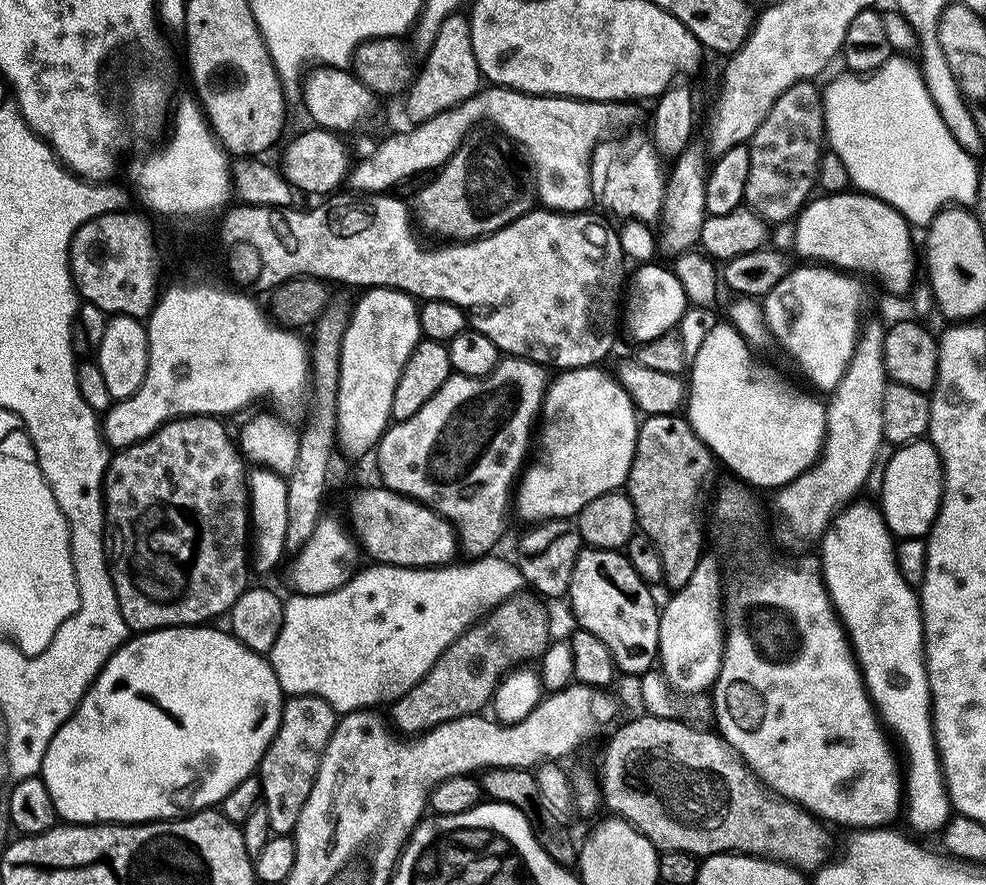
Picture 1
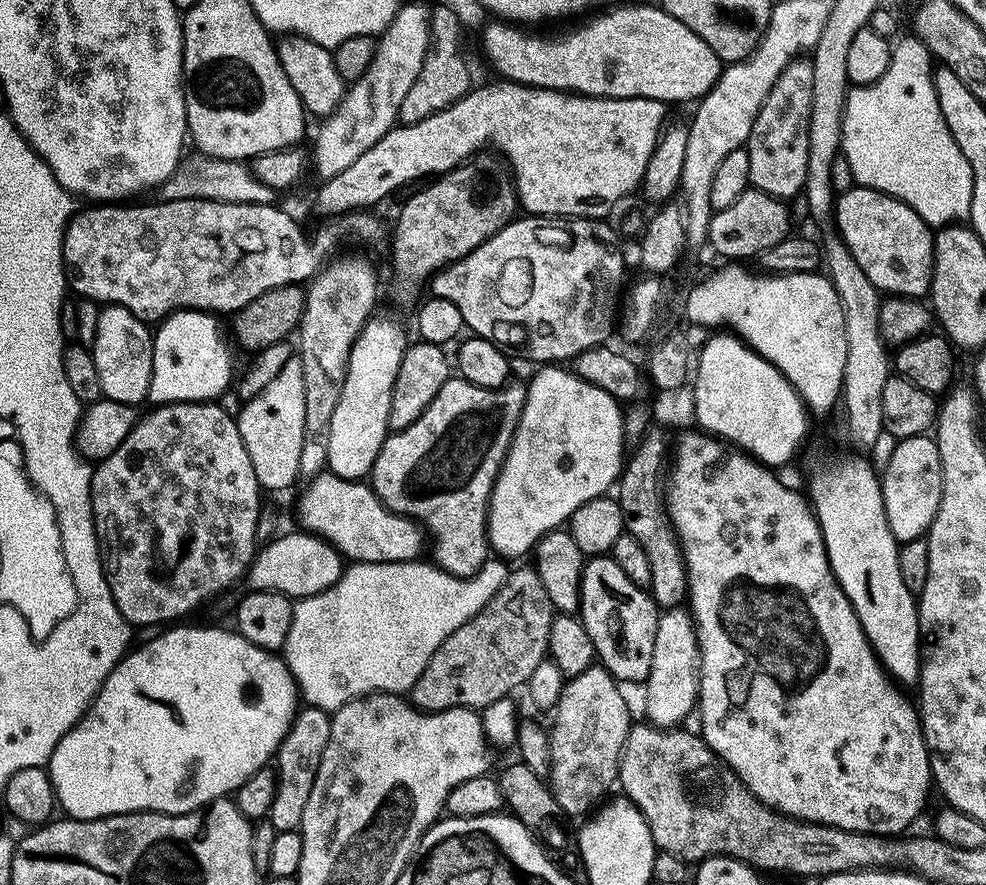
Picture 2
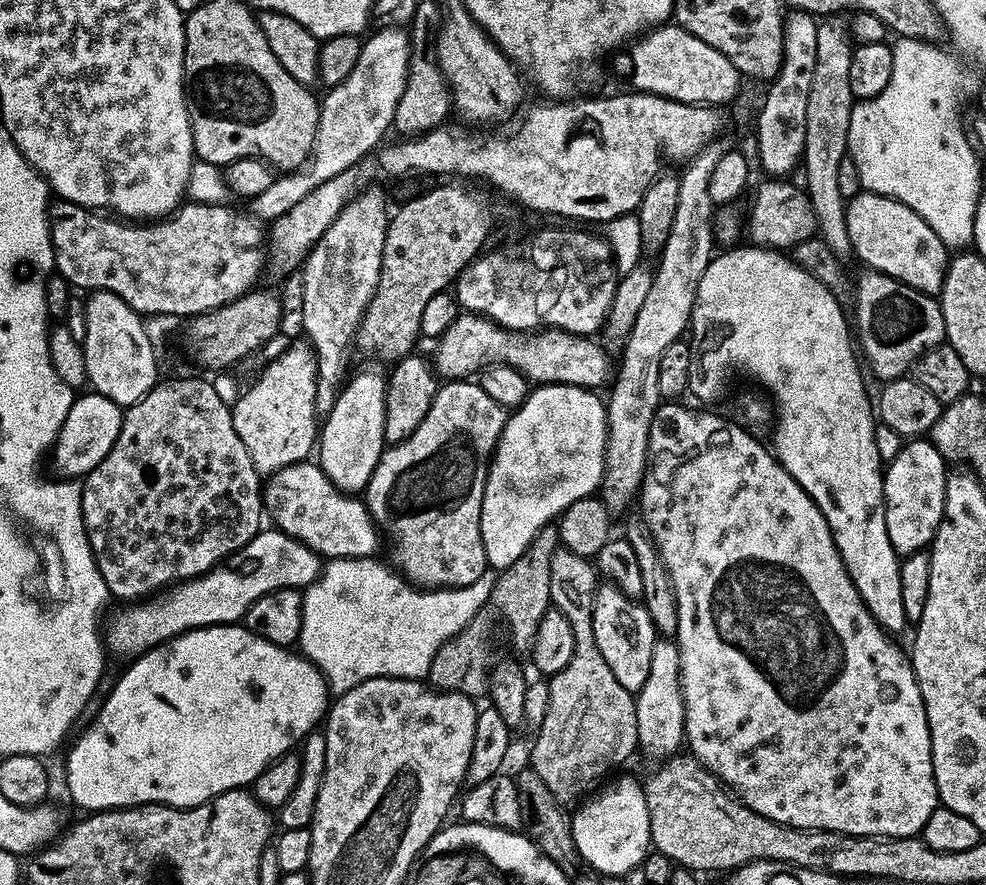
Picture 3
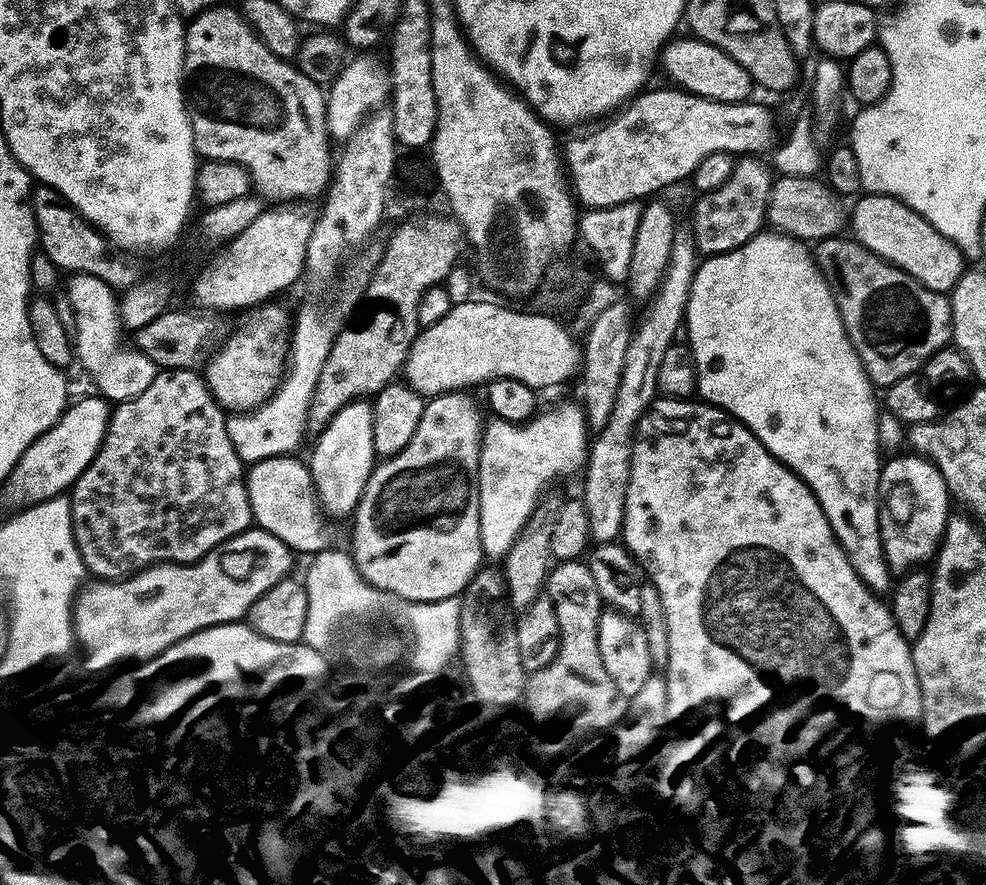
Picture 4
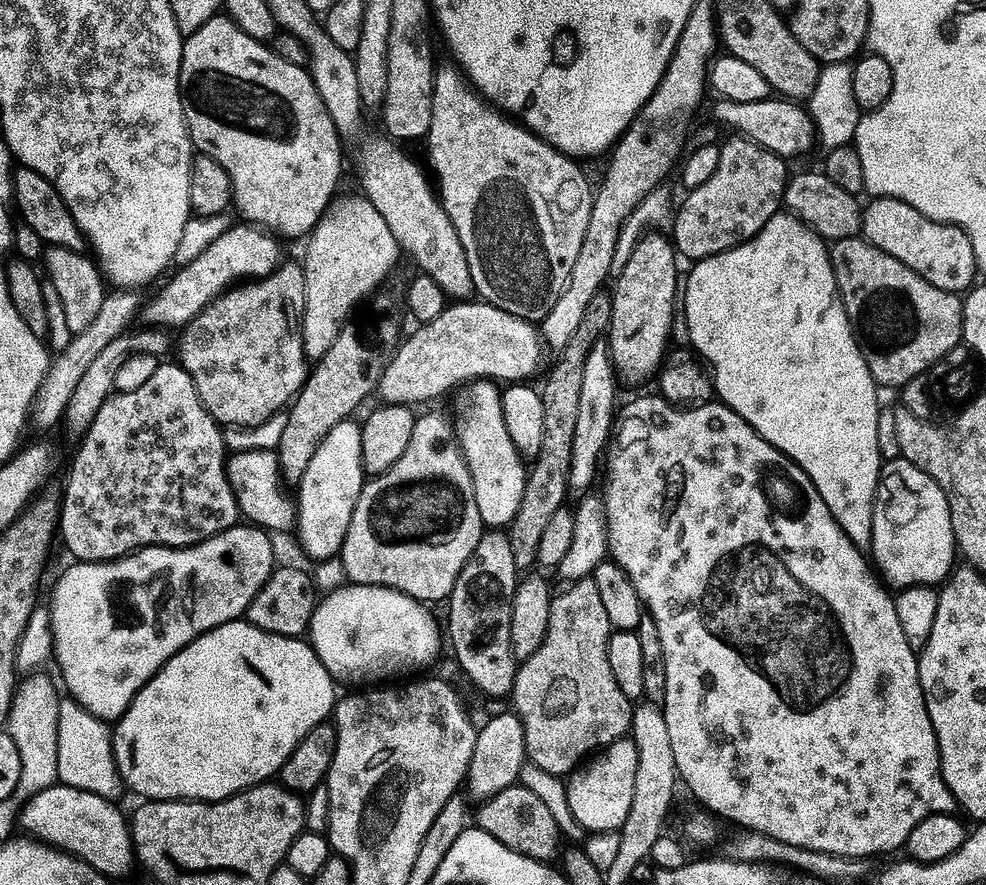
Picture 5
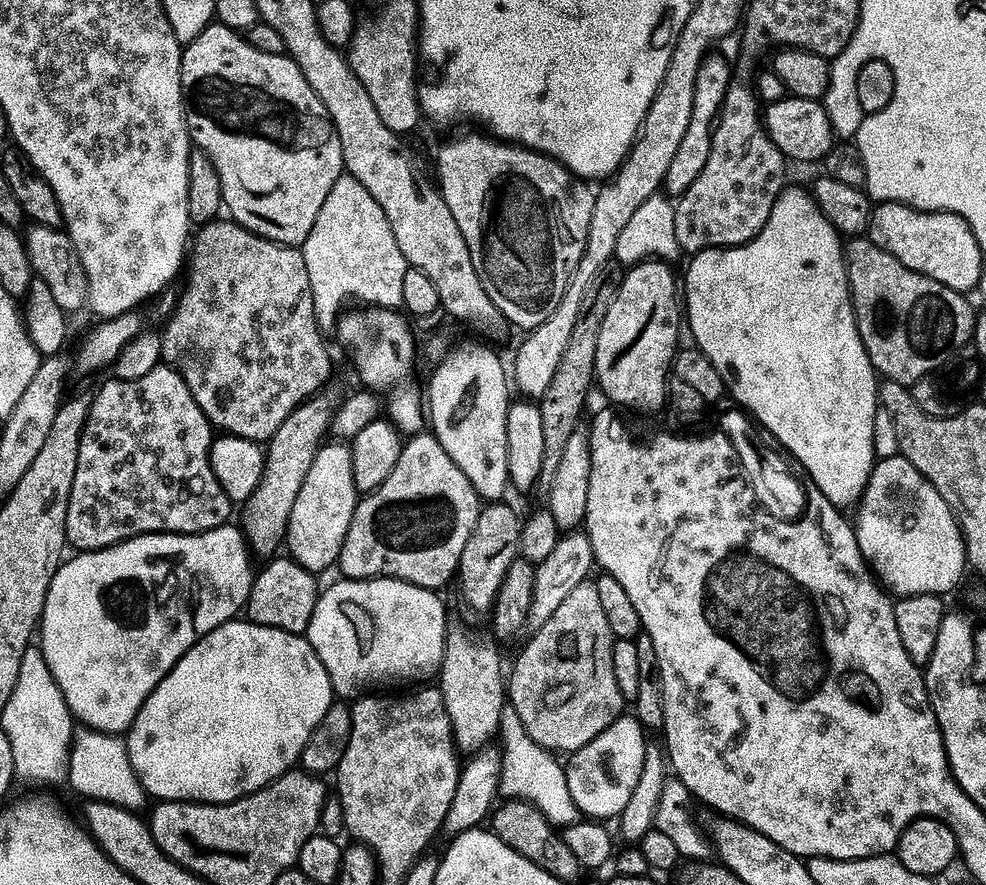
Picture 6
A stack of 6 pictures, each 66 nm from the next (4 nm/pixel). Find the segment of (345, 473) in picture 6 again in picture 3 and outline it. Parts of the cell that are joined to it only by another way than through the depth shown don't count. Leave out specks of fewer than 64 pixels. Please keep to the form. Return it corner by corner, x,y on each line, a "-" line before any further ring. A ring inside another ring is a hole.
360,372
354,376
343,385
334,410
323,421
318,436
319,466
330,477
332,485
345,494
360,494
367,489
386,451
384,430
388,382
385,373

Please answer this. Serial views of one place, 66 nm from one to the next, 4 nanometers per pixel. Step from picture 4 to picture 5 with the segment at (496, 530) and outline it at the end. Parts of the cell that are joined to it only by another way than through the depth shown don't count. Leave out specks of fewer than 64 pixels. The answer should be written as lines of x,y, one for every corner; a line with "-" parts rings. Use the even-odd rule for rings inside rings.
483,379
473,380
455,393
454,435
474,478
478,514
482,514
482,522
492,530
504,530
511,525
518,514
518,506
522,506
522,494
528,485
529,474
525,457
521,456
514,442
510,442
502,414
501,395
501,389
495,383

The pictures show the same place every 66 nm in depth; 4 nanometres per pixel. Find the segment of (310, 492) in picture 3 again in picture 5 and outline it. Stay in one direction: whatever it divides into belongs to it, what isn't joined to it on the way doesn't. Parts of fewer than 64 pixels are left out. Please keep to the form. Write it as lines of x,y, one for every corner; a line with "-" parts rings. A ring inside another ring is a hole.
254,450
233,453
229,457
228,477
235,491
241,515
255,527
269,534
292,532
296,526
298,504
284,493
286,481
280,471
280,458
275,451

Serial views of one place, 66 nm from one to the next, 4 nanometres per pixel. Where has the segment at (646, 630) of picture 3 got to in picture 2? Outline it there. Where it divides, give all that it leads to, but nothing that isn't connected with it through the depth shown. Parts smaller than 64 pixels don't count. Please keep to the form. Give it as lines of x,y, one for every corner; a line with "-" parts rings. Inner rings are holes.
611,555
598,556
585,563
578,616
586,634
590,634
590,642
594,642
599,663
621,685
647,685
650,670
654,666
654,638
658,638
661,615
656,601
645,589
630,582
629,575
622,570
622,566
618,566
618,562

